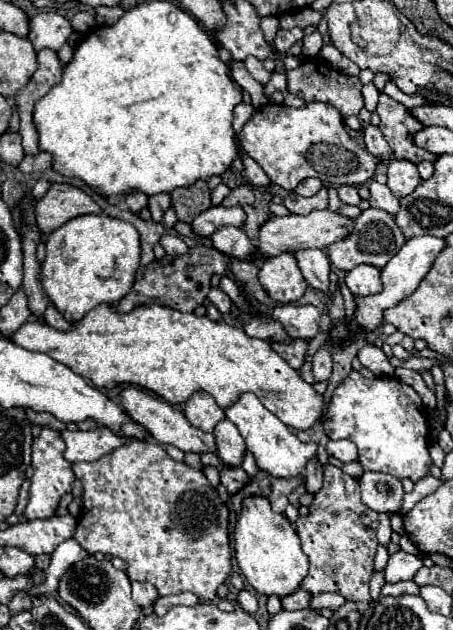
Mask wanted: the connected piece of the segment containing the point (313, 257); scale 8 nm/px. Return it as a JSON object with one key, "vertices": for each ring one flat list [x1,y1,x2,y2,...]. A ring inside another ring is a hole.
{"vertices":[[299,250,295,252,301,274,307,284,329,296,329,272,331,262,323,250]]}

